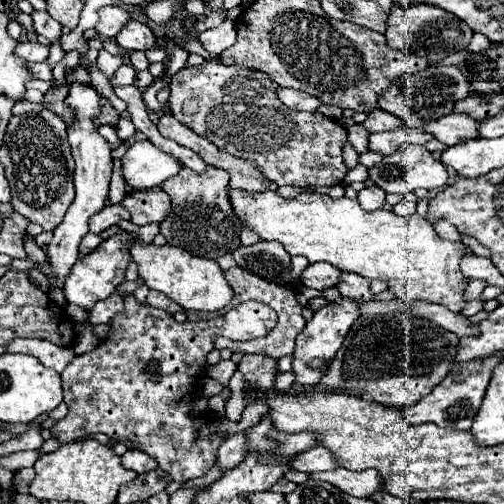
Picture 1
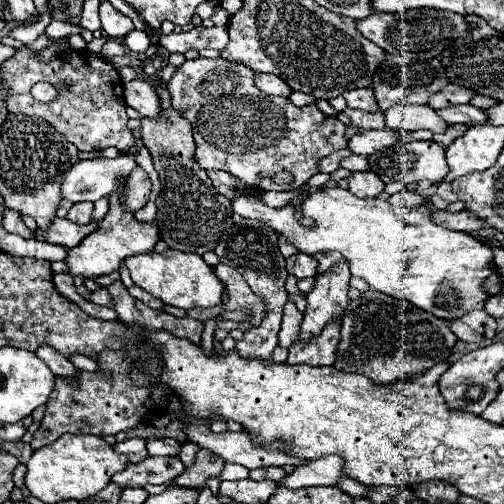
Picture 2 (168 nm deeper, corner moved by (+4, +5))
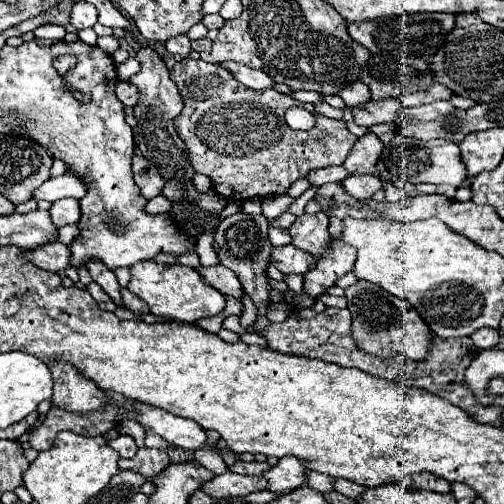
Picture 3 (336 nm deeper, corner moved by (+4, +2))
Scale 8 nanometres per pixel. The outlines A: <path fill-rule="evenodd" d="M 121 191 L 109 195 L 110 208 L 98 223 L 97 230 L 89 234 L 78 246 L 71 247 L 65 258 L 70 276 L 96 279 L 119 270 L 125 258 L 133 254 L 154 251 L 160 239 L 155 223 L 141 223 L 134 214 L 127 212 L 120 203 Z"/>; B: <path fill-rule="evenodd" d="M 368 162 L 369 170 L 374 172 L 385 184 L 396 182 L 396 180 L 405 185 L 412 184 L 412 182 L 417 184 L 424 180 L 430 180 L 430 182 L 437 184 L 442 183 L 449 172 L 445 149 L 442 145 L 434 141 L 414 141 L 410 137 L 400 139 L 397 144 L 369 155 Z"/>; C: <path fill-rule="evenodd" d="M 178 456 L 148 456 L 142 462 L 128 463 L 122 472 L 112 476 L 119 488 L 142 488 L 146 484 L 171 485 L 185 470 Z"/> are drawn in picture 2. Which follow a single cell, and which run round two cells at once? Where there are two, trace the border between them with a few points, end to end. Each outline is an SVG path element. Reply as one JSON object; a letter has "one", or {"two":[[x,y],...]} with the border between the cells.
{"A":"one","B":"one","C":"one"}

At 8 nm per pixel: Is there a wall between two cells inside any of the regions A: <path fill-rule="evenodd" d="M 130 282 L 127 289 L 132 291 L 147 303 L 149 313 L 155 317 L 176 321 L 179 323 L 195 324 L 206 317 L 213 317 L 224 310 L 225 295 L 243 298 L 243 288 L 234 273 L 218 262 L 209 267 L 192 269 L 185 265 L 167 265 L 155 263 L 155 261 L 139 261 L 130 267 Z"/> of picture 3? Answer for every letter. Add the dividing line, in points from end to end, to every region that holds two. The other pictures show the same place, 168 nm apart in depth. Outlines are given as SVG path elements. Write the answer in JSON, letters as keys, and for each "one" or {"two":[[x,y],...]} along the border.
{"A":{"two":[[197,270],[199,276],[207,284],[213,286],[224,295]]}}

